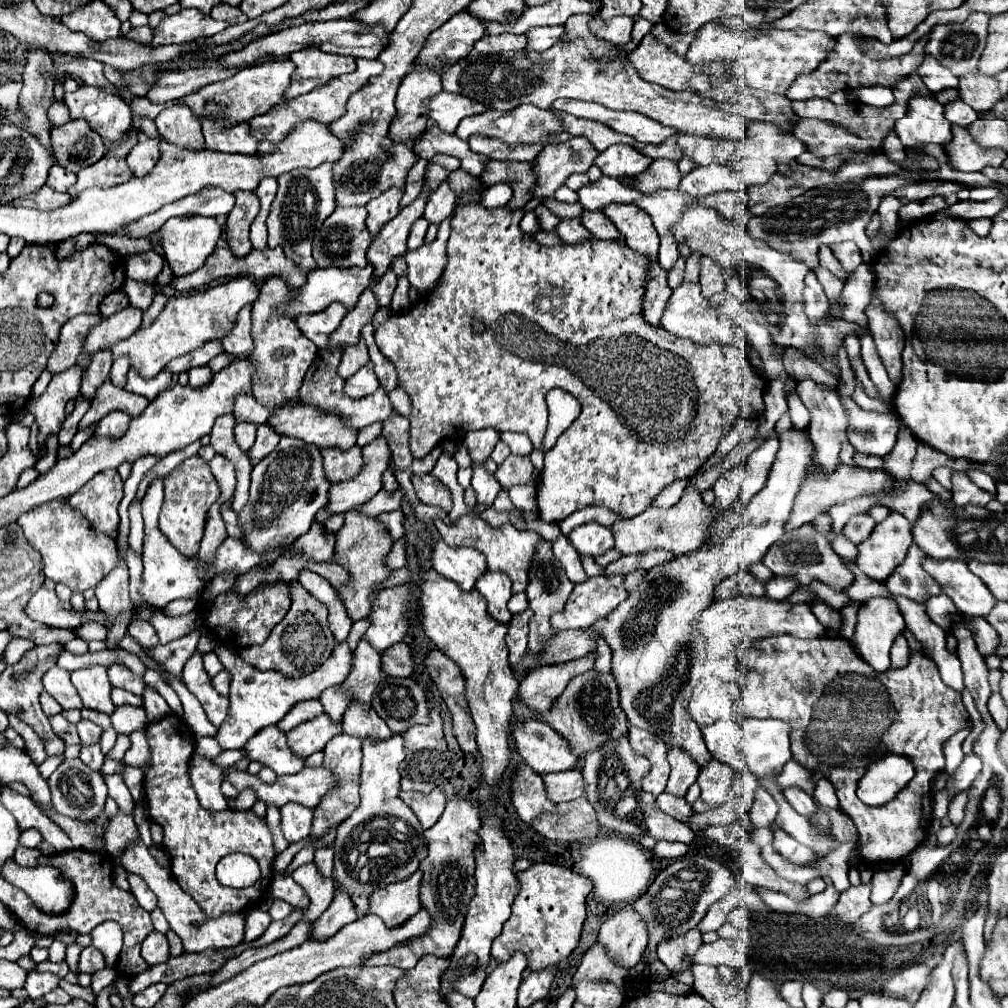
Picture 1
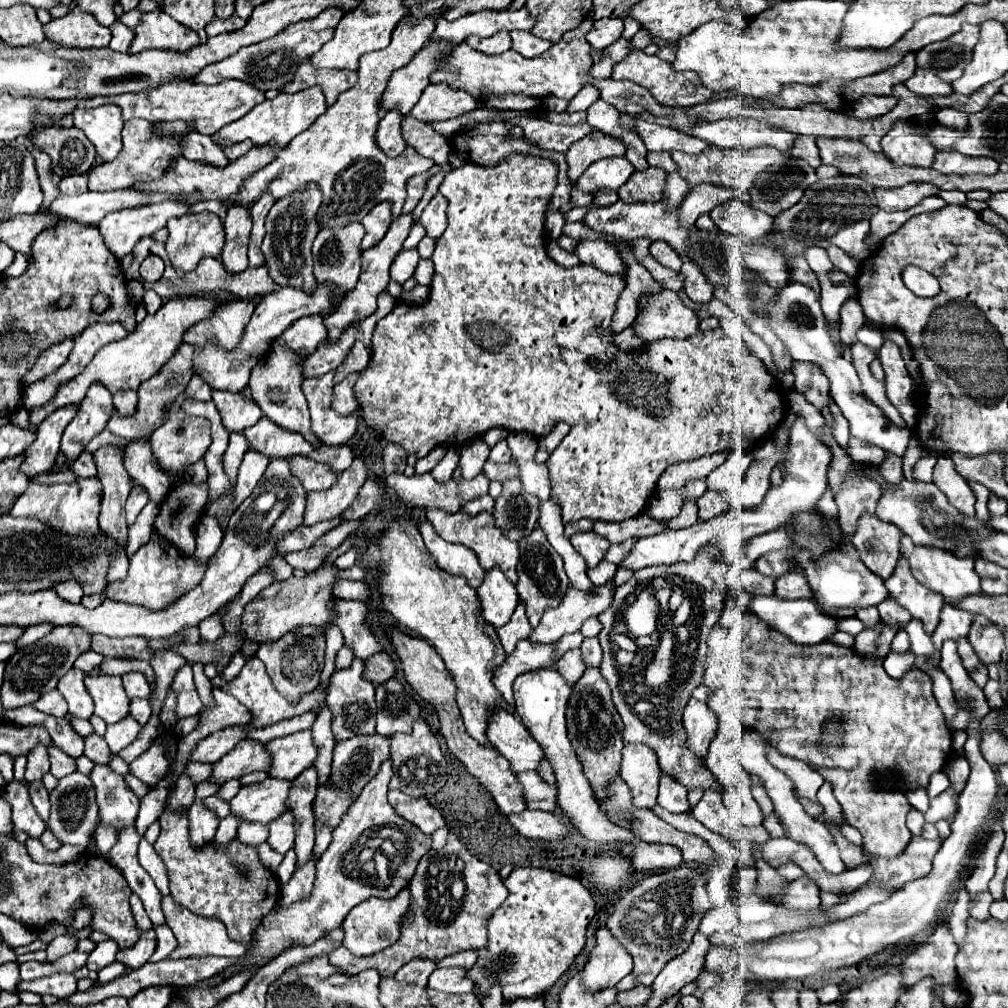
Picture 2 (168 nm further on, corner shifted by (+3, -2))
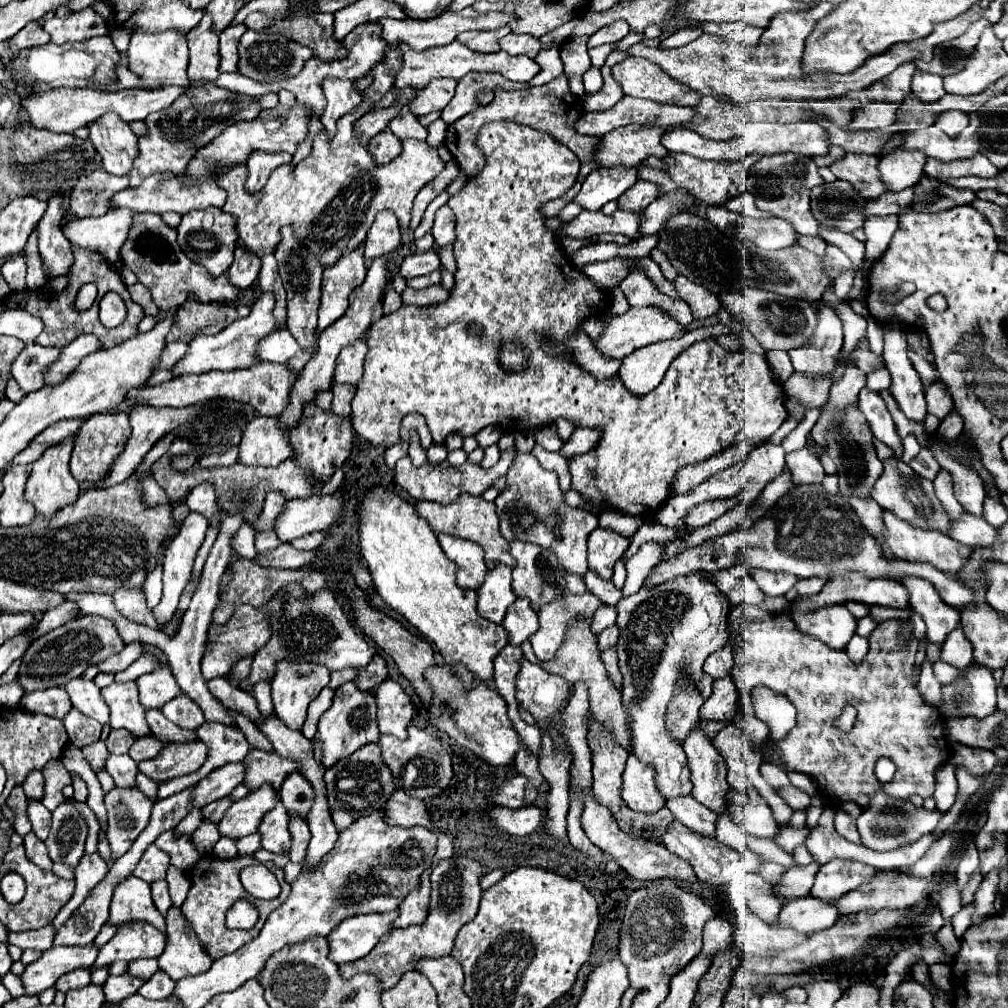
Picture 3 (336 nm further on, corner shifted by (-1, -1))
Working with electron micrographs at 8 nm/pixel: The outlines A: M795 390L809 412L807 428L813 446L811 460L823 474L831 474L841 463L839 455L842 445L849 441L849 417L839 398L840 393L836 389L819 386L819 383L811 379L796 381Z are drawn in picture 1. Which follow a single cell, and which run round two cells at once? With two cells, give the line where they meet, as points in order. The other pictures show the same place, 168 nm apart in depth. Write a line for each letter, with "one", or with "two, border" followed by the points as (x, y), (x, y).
A: one

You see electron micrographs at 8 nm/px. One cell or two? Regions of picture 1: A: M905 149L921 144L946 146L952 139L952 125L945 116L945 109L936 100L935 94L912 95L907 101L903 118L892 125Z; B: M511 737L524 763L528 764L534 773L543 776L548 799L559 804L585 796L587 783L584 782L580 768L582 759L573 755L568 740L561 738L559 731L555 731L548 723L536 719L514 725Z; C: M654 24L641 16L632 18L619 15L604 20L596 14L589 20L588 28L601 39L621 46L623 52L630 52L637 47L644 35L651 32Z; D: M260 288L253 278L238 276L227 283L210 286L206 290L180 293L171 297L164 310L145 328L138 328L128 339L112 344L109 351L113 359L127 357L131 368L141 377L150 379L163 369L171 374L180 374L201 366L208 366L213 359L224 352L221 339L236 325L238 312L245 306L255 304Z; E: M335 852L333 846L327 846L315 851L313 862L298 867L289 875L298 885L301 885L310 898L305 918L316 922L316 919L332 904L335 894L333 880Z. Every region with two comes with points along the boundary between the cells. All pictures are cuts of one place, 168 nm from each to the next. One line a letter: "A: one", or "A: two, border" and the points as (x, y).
A: one
B: two, border (579, 767), (548, 772), (543, 776)
C: two, border (635, 18), (631, 28), (631, 39), (622, 47)
D: two, border (220, 340), (208, 340), (199, 347), (174, 357), (164, 368)
E: two, border (314, 862), (320, 875), (332, 878)

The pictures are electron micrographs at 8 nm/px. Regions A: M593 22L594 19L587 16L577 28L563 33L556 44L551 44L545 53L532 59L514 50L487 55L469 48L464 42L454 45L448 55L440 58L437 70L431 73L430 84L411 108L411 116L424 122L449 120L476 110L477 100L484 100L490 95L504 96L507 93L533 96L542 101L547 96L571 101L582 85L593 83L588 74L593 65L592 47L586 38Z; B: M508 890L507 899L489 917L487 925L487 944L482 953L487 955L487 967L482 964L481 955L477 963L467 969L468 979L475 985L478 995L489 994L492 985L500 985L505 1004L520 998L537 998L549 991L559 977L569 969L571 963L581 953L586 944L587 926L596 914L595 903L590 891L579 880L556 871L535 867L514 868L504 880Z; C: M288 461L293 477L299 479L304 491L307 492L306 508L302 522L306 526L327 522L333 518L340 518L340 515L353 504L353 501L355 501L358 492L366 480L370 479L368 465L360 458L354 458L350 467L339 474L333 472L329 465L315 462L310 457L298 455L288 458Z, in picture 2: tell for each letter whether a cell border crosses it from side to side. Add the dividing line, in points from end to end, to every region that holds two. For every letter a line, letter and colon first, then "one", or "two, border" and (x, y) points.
A: two, border (430, 83), (443, 82), (451, 84), (465, 91), (476, 100)
B: one
C: two, border (338, 474), (334, 483), (326, 489), (310, 490), (307, 492)

